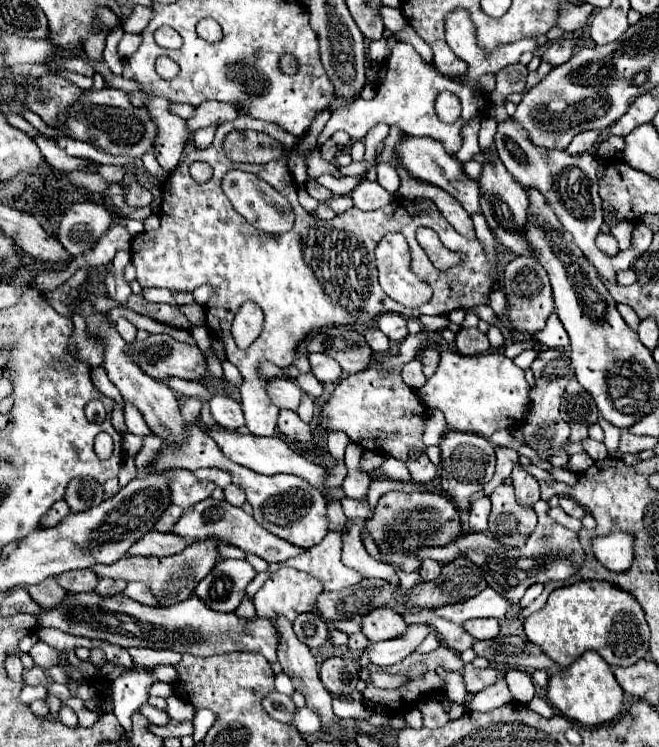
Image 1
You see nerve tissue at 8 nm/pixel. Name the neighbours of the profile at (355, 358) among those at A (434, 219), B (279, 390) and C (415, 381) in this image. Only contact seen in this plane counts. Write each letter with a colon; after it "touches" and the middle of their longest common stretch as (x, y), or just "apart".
A: touches (327, 325)
B: apart
C: apart

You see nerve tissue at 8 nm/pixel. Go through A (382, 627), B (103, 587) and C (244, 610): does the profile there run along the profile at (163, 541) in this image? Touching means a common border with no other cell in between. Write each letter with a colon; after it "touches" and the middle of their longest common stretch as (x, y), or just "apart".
A: apart
B: apart
C: apart

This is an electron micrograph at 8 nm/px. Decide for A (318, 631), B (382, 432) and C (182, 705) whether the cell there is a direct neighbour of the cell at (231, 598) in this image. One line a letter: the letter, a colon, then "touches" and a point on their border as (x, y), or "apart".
A: apart
B: apart
C: apart

